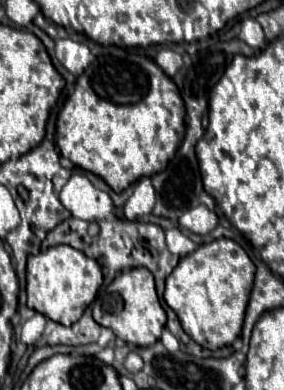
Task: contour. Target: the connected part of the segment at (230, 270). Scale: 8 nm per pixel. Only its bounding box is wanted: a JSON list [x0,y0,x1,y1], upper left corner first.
[163,239,255,349]

